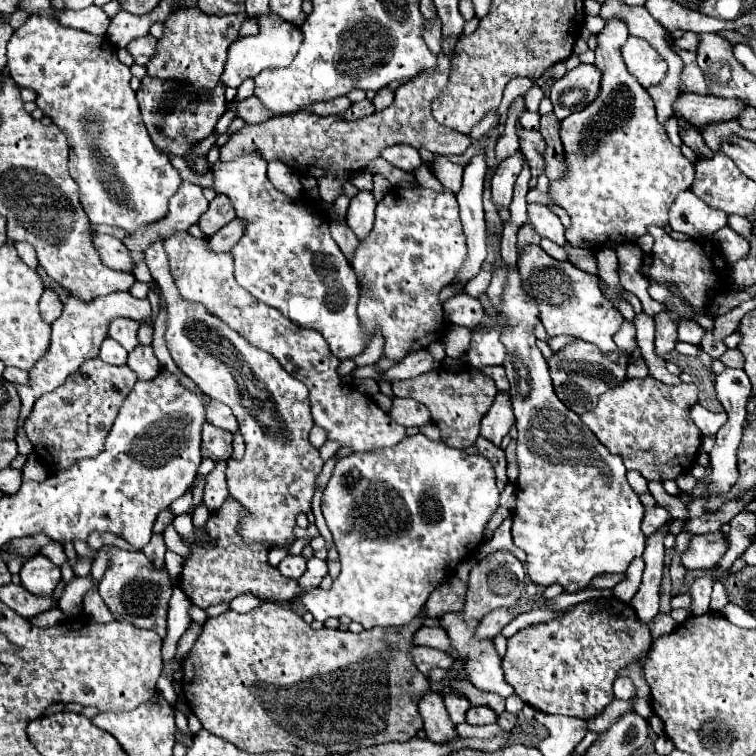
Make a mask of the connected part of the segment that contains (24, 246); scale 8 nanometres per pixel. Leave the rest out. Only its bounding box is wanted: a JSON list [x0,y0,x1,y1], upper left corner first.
[14,242,38,270]

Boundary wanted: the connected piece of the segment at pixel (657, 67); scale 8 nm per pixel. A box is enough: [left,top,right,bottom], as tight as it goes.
[622,37,666,87]

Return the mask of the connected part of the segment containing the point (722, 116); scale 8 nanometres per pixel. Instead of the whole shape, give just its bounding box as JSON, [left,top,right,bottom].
[672,93,744,129]

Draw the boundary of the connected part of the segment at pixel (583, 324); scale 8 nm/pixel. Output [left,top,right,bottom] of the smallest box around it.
[518,245,630,357]

